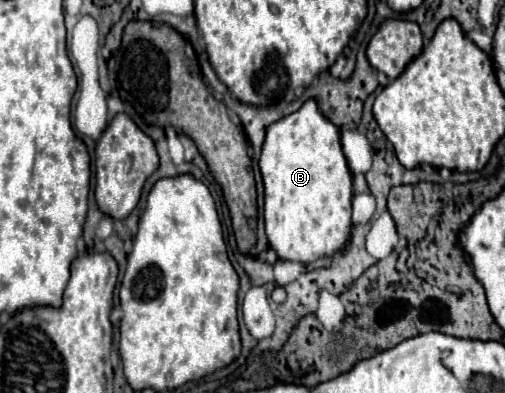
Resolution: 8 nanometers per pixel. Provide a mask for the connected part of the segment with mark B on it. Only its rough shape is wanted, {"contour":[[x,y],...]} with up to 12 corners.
{"contour":[[314,100],[268,128],[264,218],[280,260],[350,240],[352,174]]}

